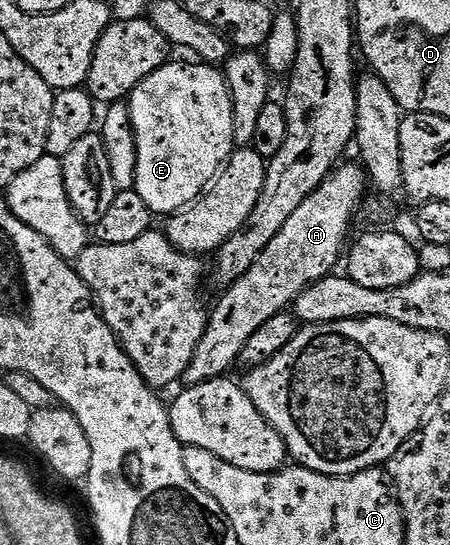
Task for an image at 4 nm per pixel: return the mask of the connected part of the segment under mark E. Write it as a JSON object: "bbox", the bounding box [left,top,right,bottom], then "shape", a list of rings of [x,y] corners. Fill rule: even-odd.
{"bbox":[129,62,235,214],"shape":[[[168,62],[154,68],[149,75],[143,77],[129,93],[129,111],[131,114],[131,132],[135,136],[135,163],[134,163],[134,179],[133,191],[141,196],[141,202],[145,202],[145,206],[149,206],[152,214],[174,214],[181,208],[192,204],[197,198],[197,194],[201,194],[201,190],[206,184],[219,172],[220,166],[230,157],[235,143],[235,119],[233,118],[233,102],[231,101],[231,91],[227,89],[226,75],[218,67],[202,62],[191,62],[195,64],[174,64]]]}

